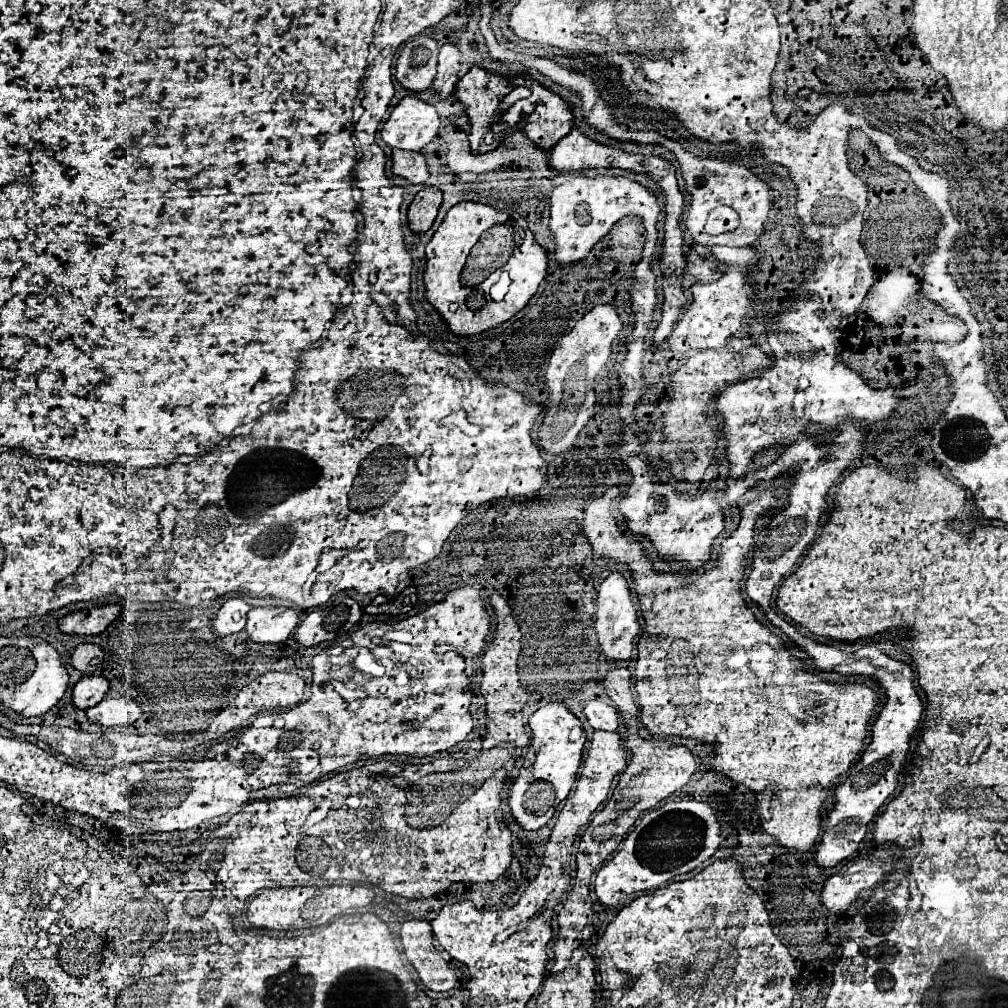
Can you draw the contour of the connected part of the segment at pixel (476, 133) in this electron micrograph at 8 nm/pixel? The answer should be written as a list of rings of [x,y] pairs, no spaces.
[[[473,67],[463,79],[455,85],[455,97],[463,105],[471,129],[469,129],[469,145],[473,153],[489,151],[483,143],[485,133],[489,131],[489,121],[495,115],[497,105],[509,93],[509,79],[487,73],[479,67]]]

